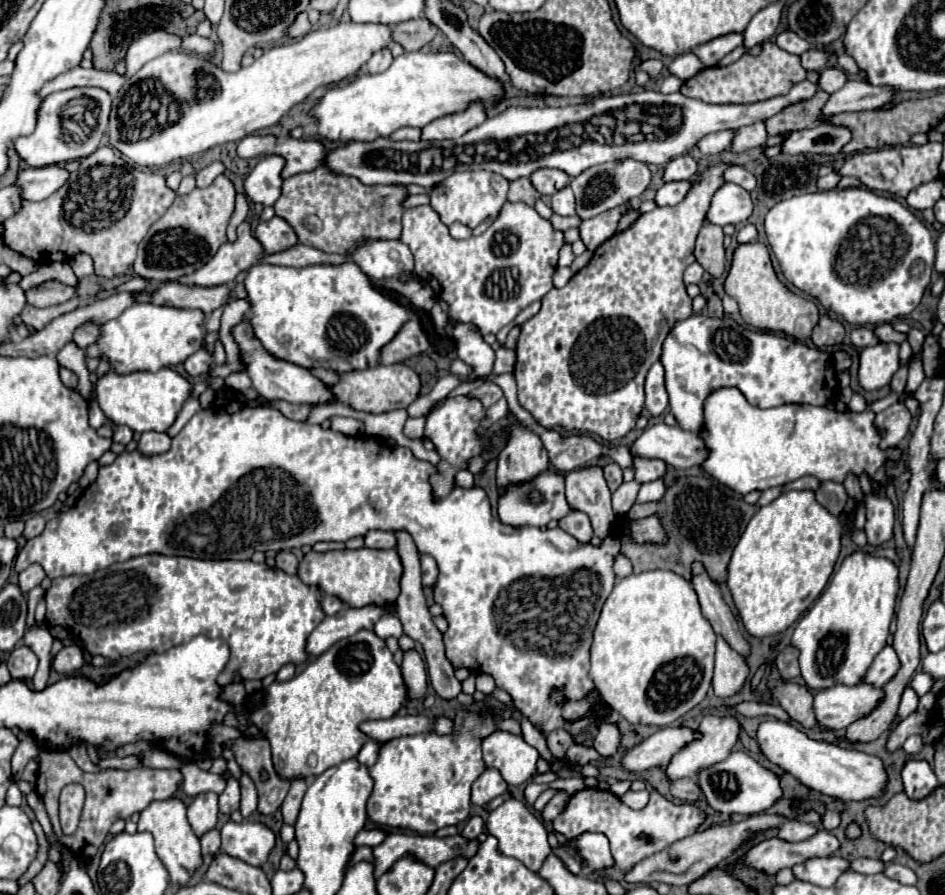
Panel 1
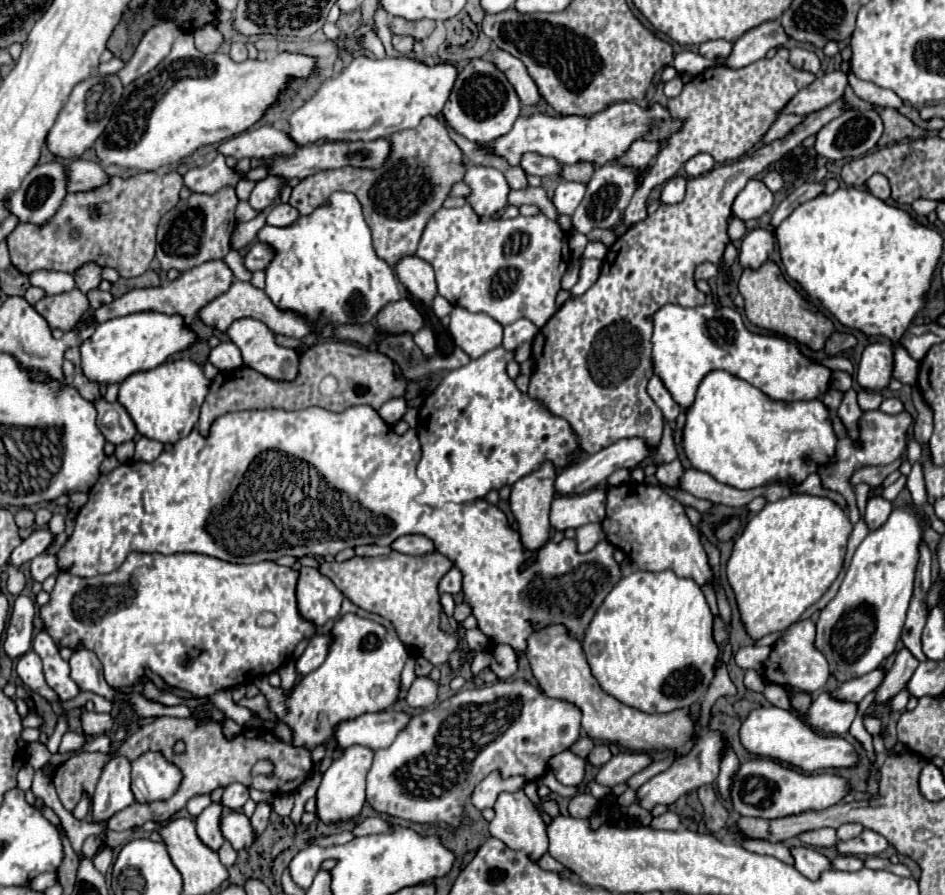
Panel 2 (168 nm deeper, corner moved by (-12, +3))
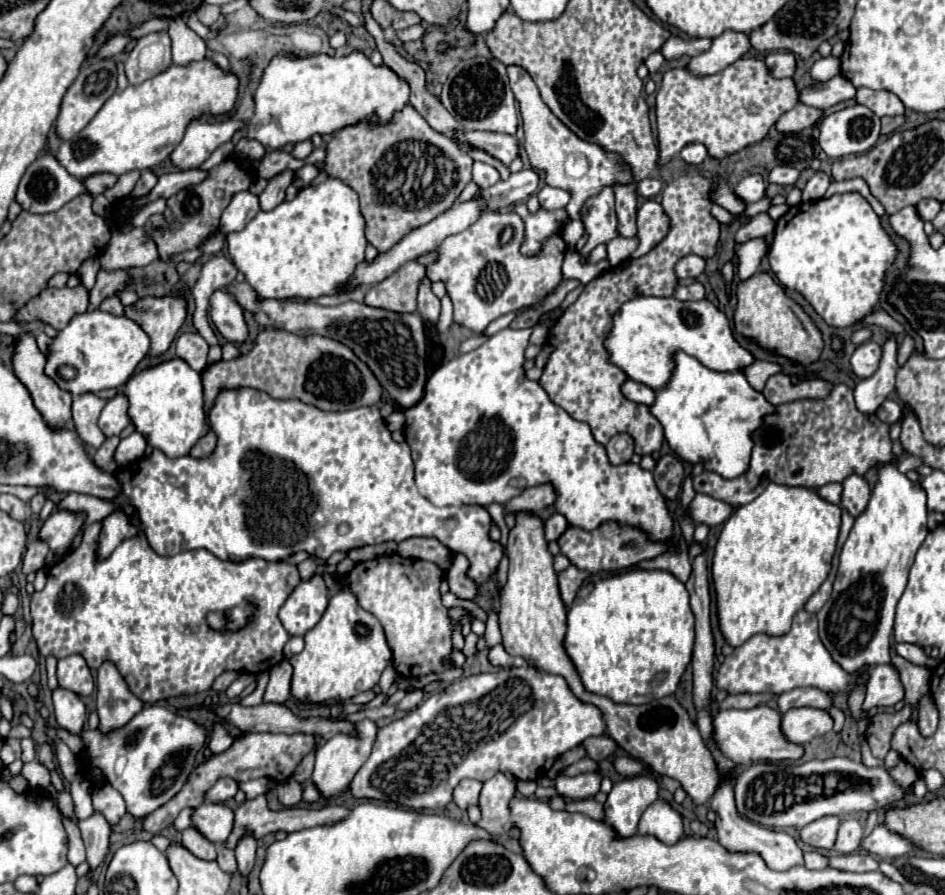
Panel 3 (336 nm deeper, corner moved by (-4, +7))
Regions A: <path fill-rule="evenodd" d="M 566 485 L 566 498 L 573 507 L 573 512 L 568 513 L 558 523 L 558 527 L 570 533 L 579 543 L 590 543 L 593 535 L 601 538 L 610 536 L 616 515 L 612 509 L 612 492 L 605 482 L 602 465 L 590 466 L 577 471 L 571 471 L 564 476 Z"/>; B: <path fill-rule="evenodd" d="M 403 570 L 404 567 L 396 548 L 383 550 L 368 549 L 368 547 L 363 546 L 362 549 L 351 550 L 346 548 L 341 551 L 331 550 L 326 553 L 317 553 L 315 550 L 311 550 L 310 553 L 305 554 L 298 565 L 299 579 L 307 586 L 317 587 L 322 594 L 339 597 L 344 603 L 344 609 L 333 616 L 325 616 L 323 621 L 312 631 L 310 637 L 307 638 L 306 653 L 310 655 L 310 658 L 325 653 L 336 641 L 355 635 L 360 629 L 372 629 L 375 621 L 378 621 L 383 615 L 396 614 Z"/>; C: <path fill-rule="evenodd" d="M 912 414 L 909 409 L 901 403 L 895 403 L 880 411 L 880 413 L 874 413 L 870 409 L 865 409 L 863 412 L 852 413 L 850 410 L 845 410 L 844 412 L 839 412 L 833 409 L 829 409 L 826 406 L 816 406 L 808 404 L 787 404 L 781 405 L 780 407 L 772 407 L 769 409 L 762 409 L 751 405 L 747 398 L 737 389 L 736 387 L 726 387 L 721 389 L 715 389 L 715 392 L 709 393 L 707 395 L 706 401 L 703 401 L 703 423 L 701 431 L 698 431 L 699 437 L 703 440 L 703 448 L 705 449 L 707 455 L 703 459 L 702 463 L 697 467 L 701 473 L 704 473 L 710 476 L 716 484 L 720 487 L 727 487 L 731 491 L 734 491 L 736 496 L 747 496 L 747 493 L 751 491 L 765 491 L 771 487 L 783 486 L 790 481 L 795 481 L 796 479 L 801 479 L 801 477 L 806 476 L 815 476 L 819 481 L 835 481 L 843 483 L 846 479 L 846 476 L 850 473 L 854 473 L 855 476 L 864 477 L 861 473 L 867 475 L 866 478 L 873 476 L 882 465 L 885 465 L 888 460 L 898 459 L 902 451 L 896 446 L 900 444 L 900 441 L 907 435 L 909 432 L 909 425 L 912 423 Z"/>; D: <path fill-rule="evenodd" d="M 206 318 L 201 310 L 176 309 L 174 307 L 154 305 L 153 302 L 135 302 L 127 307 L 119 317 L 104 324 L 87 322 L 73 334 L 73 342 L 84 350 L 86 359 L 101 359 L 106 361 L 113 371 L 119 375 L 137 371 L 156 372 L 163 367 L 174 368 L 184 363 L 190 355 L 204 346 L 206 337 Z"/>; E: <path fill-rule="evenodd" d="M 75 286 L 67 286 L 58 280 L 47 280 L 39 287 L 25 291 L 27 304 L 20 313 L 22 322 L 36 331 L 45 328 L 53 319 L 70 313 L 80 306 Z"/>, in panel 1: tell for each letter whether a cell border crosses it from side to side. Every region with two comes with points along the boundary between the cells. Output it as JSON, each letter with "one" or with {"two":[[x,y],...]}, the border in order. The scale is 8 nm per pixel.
{"A":{"two":[[573,510],[580,510],[587,515],[594,534]]},"B":{"two":[[344,606],[360,607],[366,604],[376,604],[383,607],[388,613]]},"C":{"two":[[875,413],[873,424],[880,433],[878,446],[882,449],[895,447]]},"D":{"two":[[100,324],[98,337],[83,349]]},"E":{"two":[[76,297],[50,306],[37,307],[33,304],[27,304]]}}

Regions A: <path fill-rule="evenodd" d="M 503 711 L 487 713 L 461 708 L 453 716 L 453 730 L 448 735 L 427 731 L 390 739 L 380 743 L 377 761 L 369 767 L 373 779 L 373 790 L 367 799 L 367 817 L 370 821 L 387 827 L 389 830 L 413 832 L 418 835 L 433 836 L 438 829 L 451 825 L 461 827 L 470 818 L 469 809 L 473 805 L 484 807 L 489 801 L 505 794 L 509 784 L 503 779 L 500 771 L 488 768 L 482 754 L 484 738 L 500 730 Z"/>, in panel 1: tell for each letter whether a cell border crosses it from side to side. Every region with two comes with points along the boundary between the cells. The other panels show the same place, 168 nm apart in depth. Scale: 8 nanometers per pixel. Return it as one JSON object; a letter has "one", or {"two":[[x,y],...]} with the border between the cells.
{"A":{"two":[[488,768],[471,785],[469,798],[472,803]]}}

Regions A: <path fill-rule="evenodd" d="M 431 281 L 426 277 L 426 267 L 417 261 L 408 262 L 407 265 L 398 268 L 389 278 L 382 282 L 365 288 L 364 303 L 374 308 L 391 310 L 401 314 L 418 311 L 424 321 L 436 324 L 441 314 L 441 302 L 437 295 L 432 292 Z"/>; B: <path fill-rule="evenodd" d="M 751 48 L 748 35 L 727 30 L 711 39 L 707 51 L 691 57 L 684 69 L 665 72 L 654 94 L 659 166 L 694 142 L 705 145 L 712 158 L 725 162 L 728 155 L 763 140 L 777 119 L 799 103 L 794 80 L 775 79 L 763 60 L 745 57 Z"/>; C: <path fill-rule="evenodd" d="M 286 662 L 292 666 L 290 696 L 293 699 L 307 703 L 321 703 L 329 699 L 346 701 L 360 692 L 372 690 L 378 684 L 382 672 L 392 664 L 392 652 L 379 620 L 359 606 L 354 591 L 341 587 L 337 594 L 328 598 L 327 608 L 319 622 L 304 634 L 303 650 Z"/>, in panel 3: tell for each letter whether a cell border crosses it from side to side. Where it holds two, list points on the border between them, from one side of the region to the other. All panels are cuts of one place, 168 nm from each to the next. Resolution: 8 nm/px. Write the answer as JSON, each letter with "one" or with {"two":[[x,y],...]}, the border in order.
{"A":{"two":[[426,277],[418,286],[417,310]]},"B":{"two":[[744,56],[741,56],[718,72],[702,77],[697,77],[683,69]]},"C":"one"}

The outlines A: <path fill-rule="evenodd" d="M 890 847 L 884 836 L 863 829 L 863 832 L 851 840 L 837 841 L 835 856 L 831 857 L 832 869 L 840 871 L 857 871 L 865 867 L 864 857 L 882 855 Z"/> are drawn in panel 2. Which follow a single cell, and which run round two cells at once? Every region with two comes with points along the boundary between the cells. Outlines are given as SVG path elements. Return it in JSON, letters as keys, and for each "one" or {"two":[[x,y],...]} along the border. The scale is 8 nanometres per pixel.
{"A":{"two":[[835,854],[853,854],[863,857]]}}

